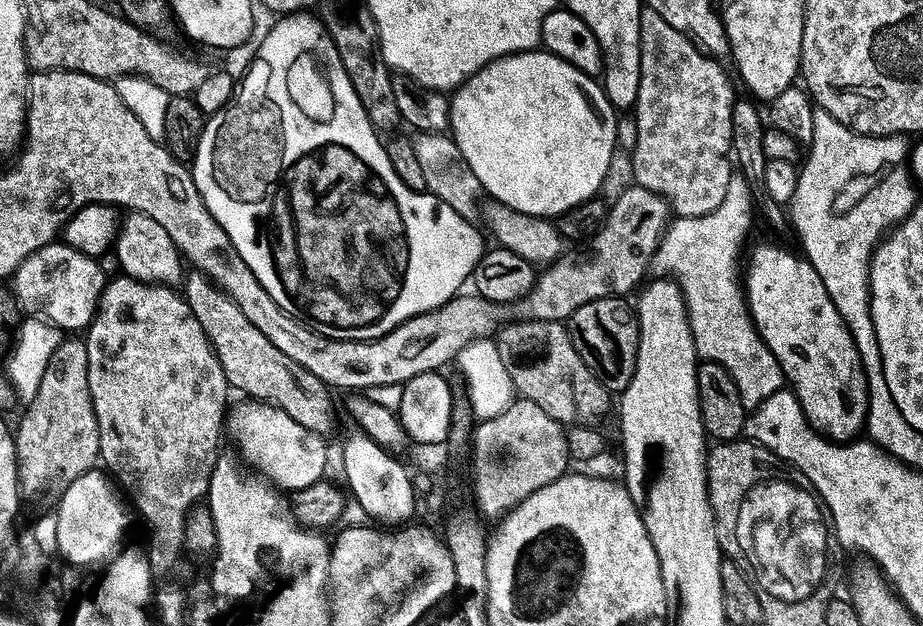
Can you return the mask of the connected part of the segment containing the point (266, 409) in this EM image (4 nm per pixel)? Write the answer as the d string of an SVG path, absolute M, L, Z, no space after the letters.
M259 402L244 403L248 404L240 404L237 408L235 405L235 407L227 413L226 432L227 435L228 432L232 435L233 442L240 447L240 452L244 455L245 460L243 460L243 463L247 465L249 469L251 469L250 467L257 468L257 470L261 472L257 473L259 473L265 481L271 482L277 489L283 490L288 494L306 490L329 475L328 448L324 445L327 444L325 437L306 430L306 426L298 426L298 422L294 422L294 418L290 418L290 414L286 414L277 408L272 408L268 404L261 404Z

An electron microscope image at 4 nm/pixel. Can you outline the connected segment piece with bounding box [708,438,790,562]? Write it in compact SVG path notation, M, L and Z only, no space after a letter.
M732 438L717 444L720 445L717 448L715 445L708 453L708 501L713 510L720 551L725 557L740 562L746 556L738 540L738 518L743 500L756 484L770 480L787 481L790 465L770 450L747 438Z

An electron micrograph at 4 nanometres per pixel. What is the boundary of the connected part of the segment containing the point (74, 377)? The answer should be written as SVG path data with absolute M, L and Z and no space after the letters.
M61 339L49 360L49 368L38 387L37 396L25 408L28 409L25 410L20 425L14 428L16 461L20 467L20 490L23 499L44 500L47 496L60 498L78 478L95 469L100 460L98 418L90 394L90 354L83 339Z

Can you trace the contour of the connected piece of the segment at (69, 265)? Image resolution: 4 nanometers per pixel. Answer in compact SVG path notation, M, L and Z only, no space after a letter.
M57 242L36 251L20 264L12 276L12 293L17 307L33 319L45 321L59 331L80 334L87 331L99 308L101 294L108 284L97 259Z

